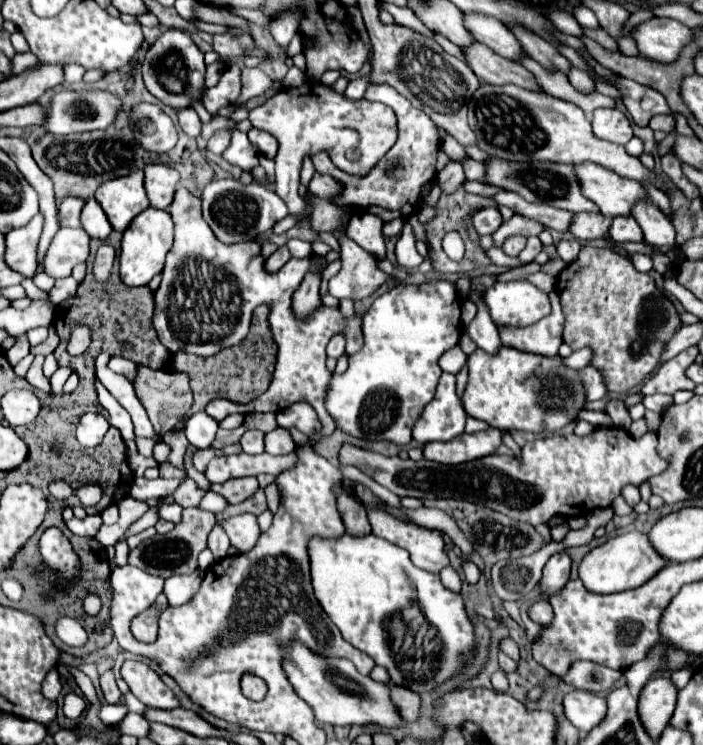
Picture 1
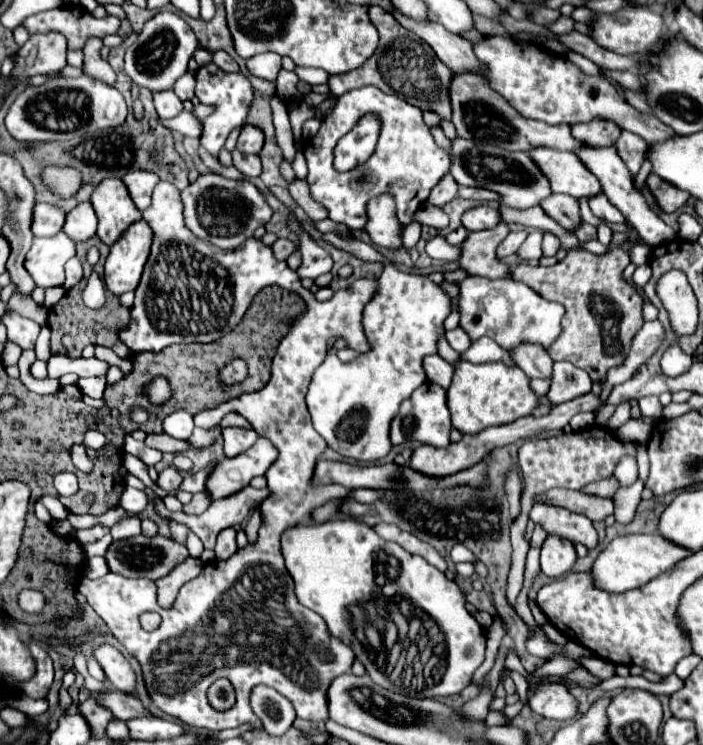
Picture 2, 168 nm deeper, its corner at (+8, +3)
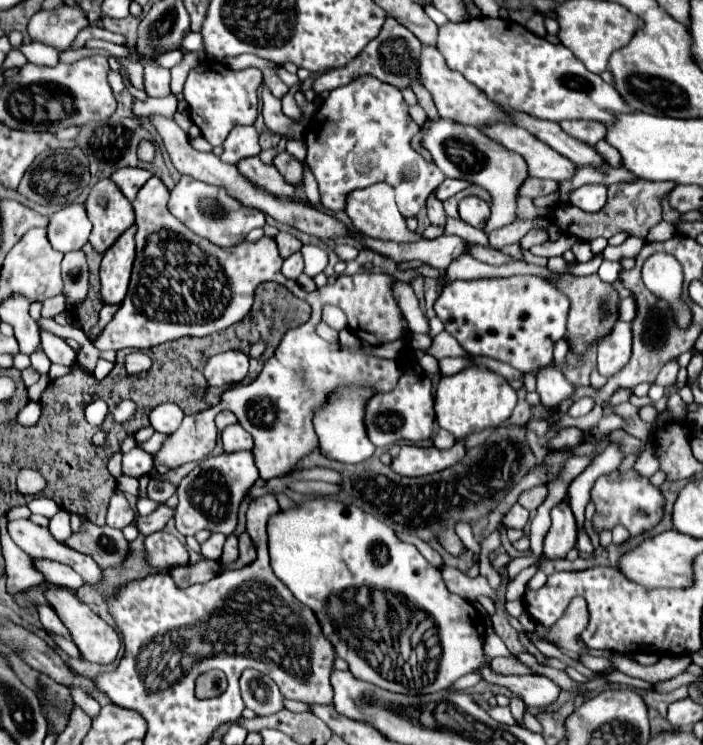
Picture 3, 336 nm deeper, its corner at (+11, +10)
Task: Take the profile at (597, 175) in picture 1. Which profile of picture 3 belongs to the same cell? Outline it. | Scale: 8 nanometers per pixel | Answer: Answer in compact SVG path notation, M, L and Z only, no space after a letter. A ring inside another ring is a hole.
M492 124L482 130L492 140L504 144L508 150L518 152L526 164L532 176L536 178L548 178L556 180L558 184L564 180L570 180L576 174L576 166L552 150L548 144L538 140L536 136L528 134L528 130L514 126L514 124Z

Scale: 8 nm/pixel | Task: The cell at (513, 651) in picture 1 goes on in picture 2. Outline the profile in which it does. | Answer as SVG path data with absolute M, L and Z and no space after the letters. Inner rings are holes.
M509 670L509 672L510 672L510 677L513 679L515 683L516 691L519 694L520 700L525 700L529 684L518 672L513 671L513 670Z

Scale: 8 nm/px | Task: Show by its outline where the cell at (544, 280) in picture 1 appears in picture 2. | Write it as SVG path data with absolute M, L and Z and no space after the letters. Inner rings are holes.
M499 223L499 227L469 233L467 239L461 243L461 257L459 269L467 275L479 275L489 279L507 277L507 265L495 263L495 249L507 237L509 227Z

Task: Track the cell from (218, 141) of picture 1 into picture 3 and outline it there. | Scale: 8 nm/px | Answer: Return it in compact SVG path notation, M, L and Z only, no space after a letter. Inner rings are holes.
M206 58L190 70L184 84L184 98L190 104L190 118L200 128L202 136L212 146L222 146L234 124L254 124L258 114L256 90L262 84L262 74L256 68L232 70L218 60Z

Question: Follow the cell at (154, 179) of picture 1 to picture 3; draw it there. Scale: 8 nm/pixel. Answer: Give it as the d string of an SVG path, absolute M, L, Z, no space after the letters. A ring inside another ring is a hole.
M120 168L110 176L116 186L122 190L122 194L132 202L138 194L138 190L144 186L144 182L148 182L152 178L152 172L144 170L144 168Z

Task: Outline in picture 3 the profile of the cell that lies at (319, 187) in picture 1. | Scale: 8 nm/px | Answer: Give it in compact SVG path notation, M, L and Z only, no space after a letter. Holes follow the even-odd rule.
M290 140L288 144L286 144L286 150L292 154L292 156L296 156L296 160L304 160L304 156L306 156L306 144L302 142L302 140Z

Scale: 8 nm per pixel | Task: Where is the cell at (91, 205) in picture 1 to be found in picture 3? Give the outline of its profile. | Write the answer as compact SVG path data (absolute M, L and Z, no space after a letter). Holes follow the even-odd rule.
M70 204L50 216L48 240L52 242L52 248L60 252L72 252L72 250L80 250L88 242L90 230L92 224L86 216L84 206Z

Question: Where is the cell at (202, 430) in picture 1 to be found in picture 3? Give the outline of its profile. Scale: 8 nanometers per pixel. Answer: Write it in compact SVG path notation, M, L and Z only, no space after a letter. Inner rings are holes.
M172 402L158 404L150 412L150 424L156 428L156 432L164 432L164 434L176 432L182 418L184 418L182 408L178 404L172 404Z

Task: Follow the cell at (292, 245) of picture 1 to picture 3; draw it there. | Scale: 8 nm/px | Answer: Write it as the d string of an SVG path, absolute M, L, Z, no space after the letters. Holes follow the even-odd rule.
M296 252L296 254L292 254L290 258L286 258L284 260L284 266L282 266L282 274L286 276L286 278L292 278L292 280L296 280L300 274L302 274L302 254L300 252Z

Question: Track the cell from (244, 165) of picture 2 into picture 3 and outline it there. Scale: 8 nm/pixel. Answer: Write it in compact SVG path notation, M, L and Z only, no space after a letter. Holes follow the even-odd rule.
M252 156L248 160L240 160L240 164L236 164L236 168L250 182L266 188L274 196L292 196L294 194L294 188L290 184L286 184L286 180L276 170L276 166L264 164L258 156Z

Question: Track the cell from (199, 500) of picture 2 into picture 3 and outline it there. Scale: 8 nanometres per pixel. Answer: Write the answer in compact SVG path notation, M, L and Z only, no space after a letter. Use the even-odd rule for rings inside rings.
M162 504L162 506L156 508L152 514L148 514L148 516L140 516L140 518L136 520L136 526L138 526L138 530L140 530L142 534L148 536L148 534L152 534L152 532L164 530L166 522L174 516L174 512L176 512L176 508L170 508L170 506Z

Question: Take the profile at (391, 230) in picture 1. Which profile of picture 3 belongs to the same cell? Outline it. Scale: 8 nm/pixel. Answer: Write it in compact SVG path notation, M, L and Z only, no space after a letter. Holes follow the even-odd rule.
M378 182L378 184L372 184L368 188L354 190L348 196L346 214L350 216L350 220L358 232L362 232L364 236L374 236L376 240L392 240L392 242L404 244L404 242L414 242L420 238L416 232L410 232L406 228L406 222L404 222L402 214L398 212L398 206L394 202L394 188L388 186L386 182Z

